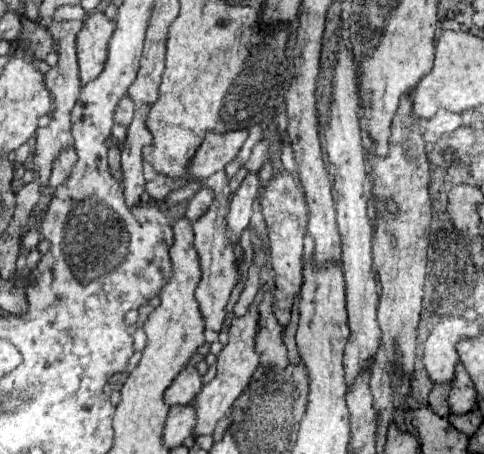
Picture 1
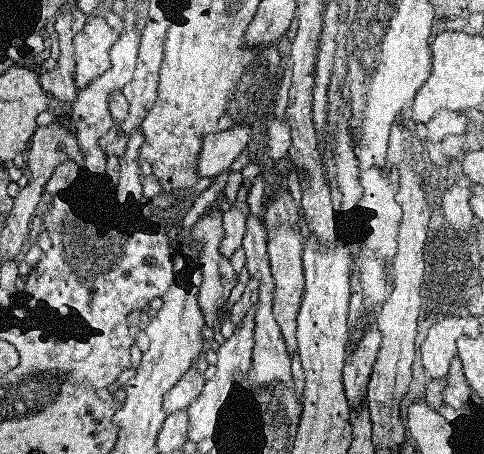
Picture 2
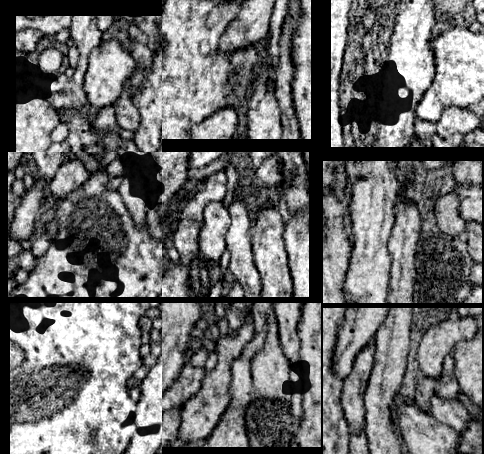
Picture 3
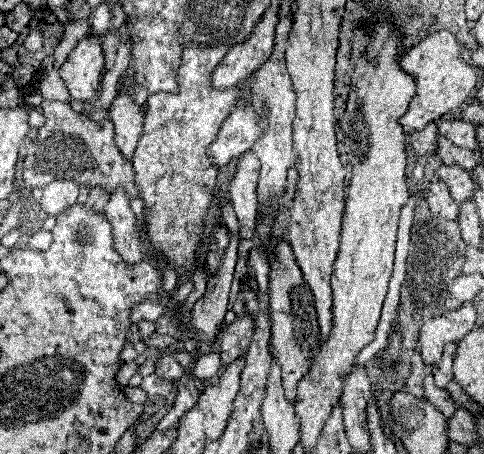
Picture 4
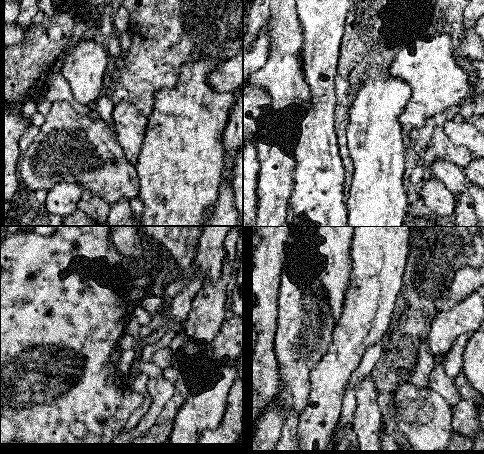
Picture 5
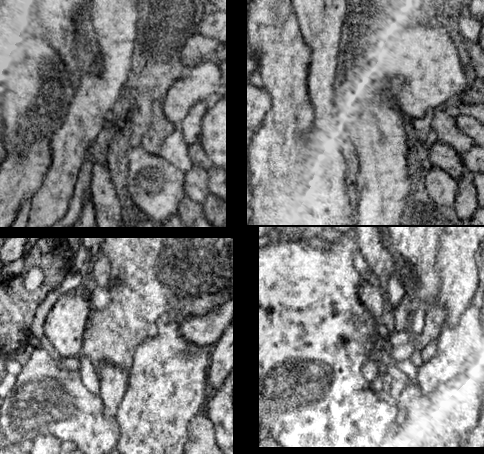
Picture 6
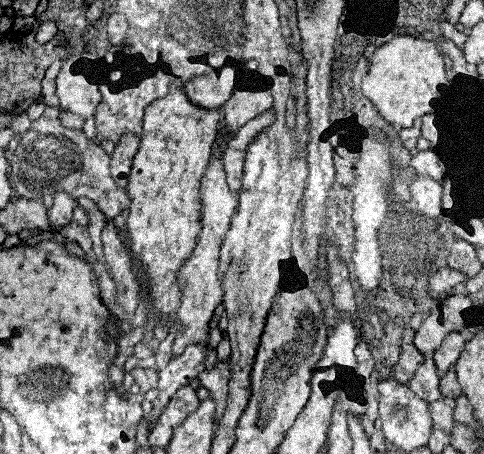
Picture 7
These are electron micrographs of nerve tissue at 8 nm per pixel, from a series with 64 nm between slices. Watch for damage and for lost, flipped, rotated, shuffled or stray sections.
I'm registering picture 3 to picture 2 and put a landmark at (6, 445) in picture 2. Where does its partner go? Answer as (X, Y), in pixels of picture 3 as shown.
(16, 445)

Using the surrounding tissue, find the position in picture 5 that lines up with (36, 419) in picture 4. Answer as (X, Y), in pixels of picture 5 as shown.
(37, 407)

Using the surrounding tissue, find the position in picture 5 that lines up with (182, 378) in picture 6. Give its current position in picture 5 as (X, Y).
(201, 131)

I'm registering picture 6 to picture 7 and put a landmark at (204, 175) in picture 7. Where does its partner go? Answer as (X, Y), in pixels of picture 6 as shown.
(190, 420)

